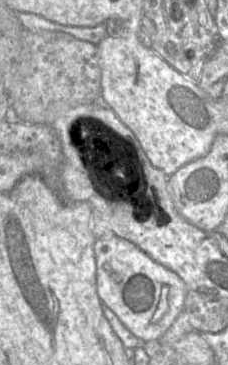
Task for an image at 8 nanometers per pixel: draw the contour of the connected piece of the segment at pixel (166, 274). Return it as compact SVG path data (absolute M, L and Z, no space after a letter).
M120 237L97 239L94 254L101 303L110 308L141 343L160 339L184 310L188 292L184 281L135 244Z

